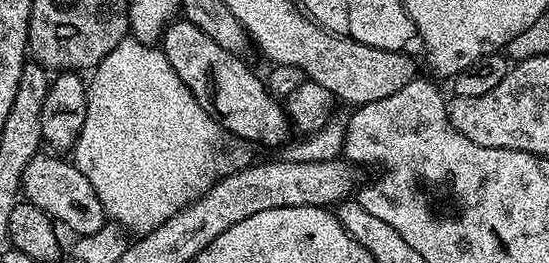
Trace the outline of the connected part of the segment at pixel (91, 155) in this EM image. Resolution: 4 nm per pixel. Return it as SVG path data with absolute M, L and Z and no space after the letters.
M132 35L126 36L125 40L119 42L97 64L92 70L91 76L87 81L87 119L81 125L79 139L73 144L71 160L79 171L83 171L83 175L87 175L87 183L91 183L91 187L95 187L95 195L99 195L99 203L103 203L105 216L110 222L118 221L123 228L135 233L133 235L146 235L153 229L158 229L181 209L187 208L201 194L208 192L220 178L238 168L239 162L237 162L236 155L229 153L228 147L225 146L225 140L227 140L225 130L217 124L215 119L211 119L211 115L207 115L207 111L203 111L203 107L199 107L199 103L195 103L195 95L191 95L191 91L187 91L183 79L179 79L179 75L175 75L175 67L171 67L171 63L167 63L160 48L144 45L143 42L136 41Z

